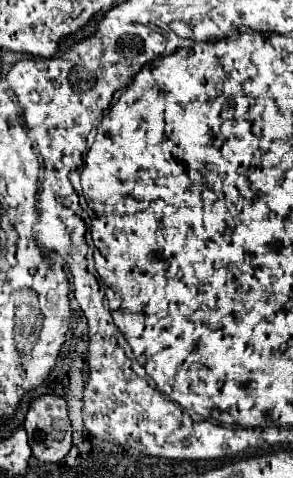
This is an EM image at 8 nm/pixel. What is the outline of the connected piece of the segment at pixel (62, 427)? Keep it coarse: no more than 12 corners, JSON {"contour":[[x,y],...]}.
{"contour":[[60,396],[30,404],[24,430],[40,462],[60,462],[72,426]]}

